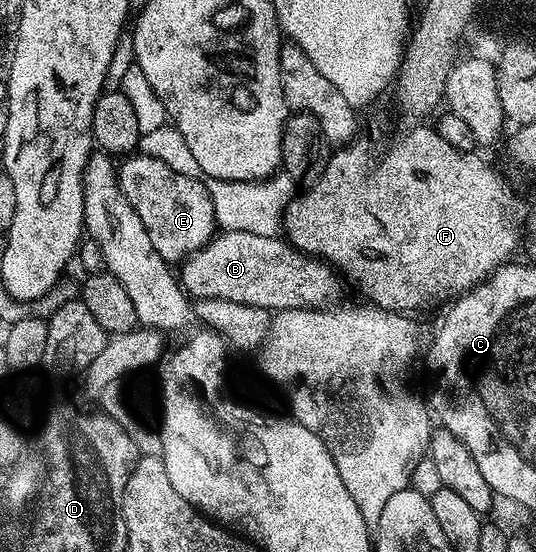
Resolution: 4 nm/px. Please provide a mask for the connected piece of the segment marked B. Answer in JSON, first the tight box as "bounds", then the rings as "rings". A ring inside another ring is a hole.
{"bounds":[178,230,333,312],"rings":[[[244,230],[220,232],[183,262],[178,281],[184,293],[196,300],[220,298],[279,312],[323,309],[332,296],[333,269],[322,260],[300,253],[280,236],[266,237]]]}

